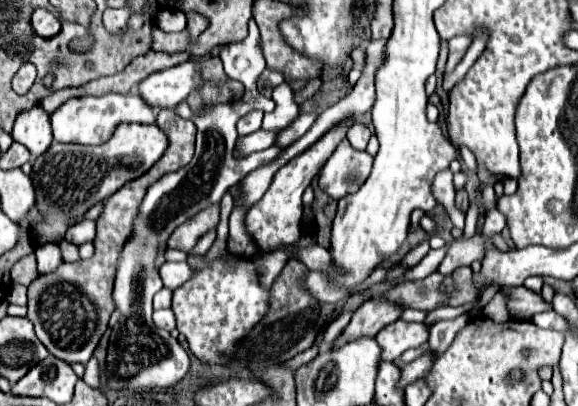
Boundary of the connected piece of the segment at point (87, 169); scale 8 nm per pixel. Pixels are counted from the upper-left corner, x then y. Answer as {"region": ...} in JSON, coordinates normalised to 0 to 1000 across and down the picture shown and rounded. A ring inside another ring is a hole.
{"region":[[[215,303],[197,323],[190,347],[170,362],[90,352],[87,367],[59,397],[52,431],[62,461],[66,515],[80,534],[80,544],[59,559],[62,594],[104,594],[125,544],[138,539],[159,505],[197,480],[215,451],[249,431],[284,382],[287,352],[291,337],[266,303]]]}

